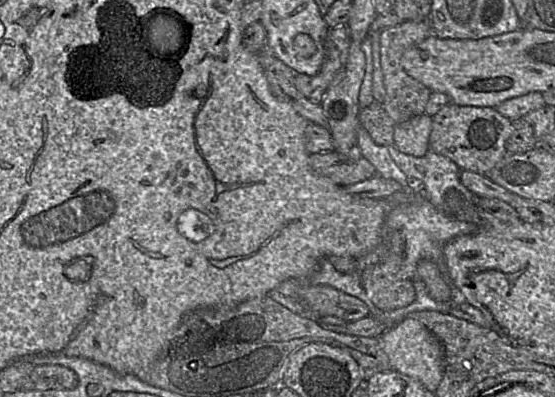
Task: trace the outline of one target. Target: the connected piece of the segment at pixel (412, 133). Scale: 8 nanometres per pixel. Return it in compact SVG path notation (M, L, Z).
M426 113L396 125L393 146L402 153L415 157L424 156L429 150L432 117Z

